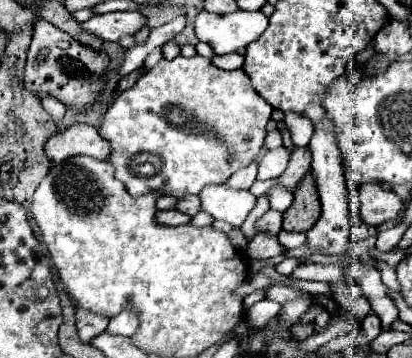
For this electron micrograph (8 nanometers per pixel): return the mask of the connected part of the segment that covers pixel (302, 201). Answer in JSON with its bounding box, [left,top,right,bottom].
[283,175,321,233]

